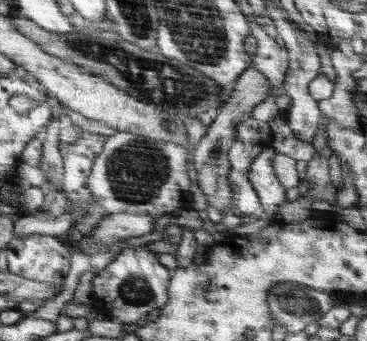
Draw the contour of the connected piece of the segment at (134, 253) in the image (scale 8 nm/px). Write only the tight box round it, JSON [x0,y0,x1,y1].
[92,247,172,324]

